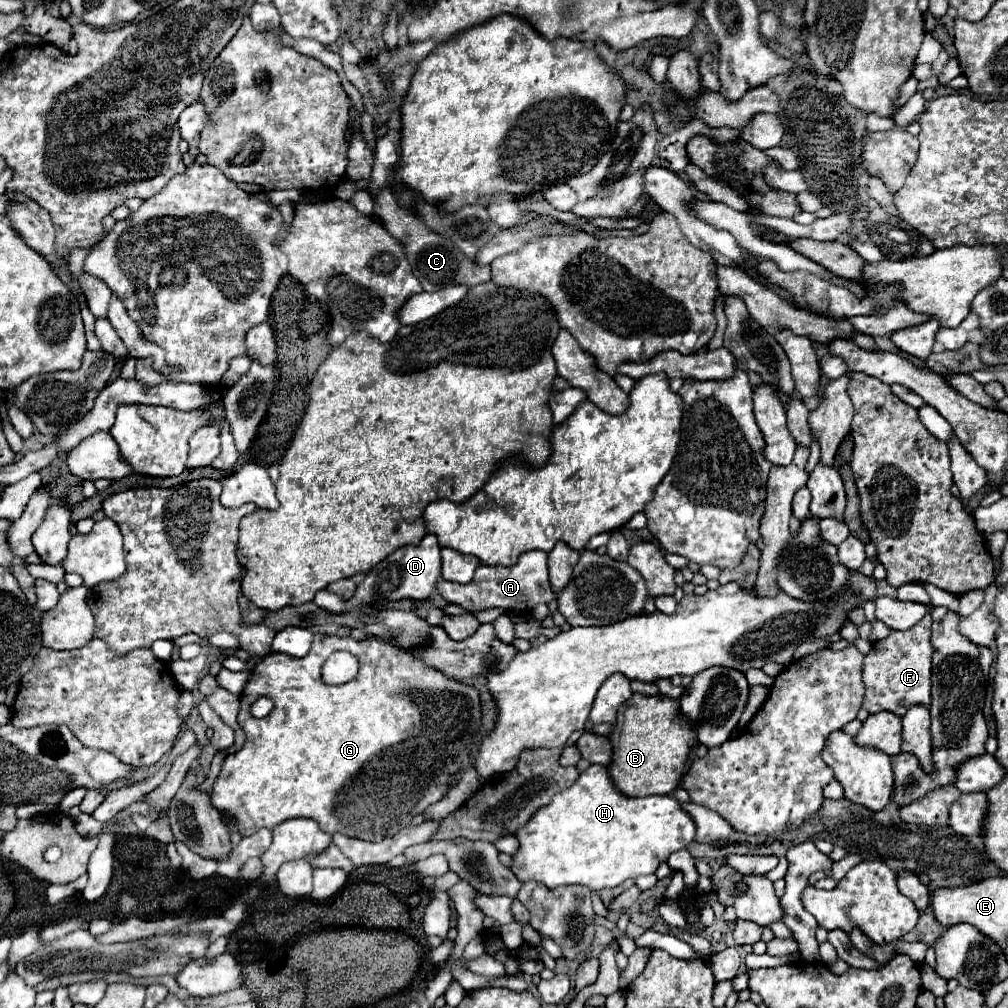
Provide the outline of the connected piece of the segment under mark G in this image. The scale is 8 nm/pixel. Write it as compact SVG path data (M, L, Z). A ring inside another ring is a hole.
M317 633L315 639L313 639L313 645L311 645L311 649L309 649L309 653L305 657L291 657L291 655L285 655L285 653L269 653L267 657L263 657L253 667L251 677L249 677L249 681L247 681L247 685L245 685L245 689L241 693L241 707L239 707L237 721L239 721L241 729L245 731L245 745L237 753L227 755L227 761L223 763L223 767L219 771L219 777L213 783L213 801L211 801L211 805L217 807L217 809L223 809L223 811L229 811L237 819L237 827L239 827L239 833L243 837L253 835L255 831L259 831L263 827L273 829L277 823L285 821L287 817L311 817L311 819L315 819L319 823L319 827L325 833L331 833L331 835L333 833L343 833L343 835L349 835L349 837L355 837L355 839L363 839L363 841L381 841L385 837L393 837L399 829L407 827L409 821L415 815L423 813L423 809L427 809L433 803L441 801L447 795L447 791L451 789L451 779L461 771L461 765L463 767L469 765L469 753L471 753L471 747L473 747L473 743L475 743L475 739L479 735L479 729L481 729L481 697L479 697L479 691L475 687L443 677L439 671L435 671L431 667L425 667L421 661L415 661L411 655L403 653L399 647L395 647L395 645L383 641L383 639L363 639L363 641L357 641L353 637L339 637L339 635ZM335 651L349 651L349 653L353 653L359 659L359 673L349 683L343 683L343 685L325 685L321 681L321 665ZM259 697L269 697L273 701L273 705L275 705L273 711L267 717L263 717L263 719L255 719L251 715L251 705ZM401 745L403 745L405 753L399 753ZM393 775L399 779L397 785L393 785L393 781L391 781Z

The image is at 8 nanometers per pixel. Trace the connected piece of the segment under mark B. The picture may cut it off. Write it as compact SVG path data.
M633 693L619 707L617 723L609 739L613 743L613 761L609 769L619 791L629 797L669 795L685 773L691 747L697 745L697 729L681 713L677 699L661 693Z

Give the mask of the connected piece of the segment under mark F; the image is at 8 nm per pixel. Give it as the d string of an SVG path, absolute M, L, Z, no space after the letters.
M927 615L919 625L907 631L893 631L887 639L875 641L871 653L863 663L863 681L867 687L863 707L869 713L893 711L903 715L909 705L923 703L929 707L931 693L931 617Z

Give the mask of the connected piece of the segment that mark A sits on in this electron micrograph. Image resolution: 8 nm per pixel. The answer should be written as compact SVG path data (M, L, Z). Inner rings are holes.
M531 551L531 553L523 553L519 557L519 561L511 567L503 567L503 565L479 565L473 579L469 583L455 583L455 581L445 581L441 579L437 583L437 593L449 601L455 603L459 607L463 607L465 611L477 613L483 609L505 609L505 611L531 611L535 605L539 603L551 603L555 599L555 593L551 589L549 577L547 577L547 553L543 551Z

